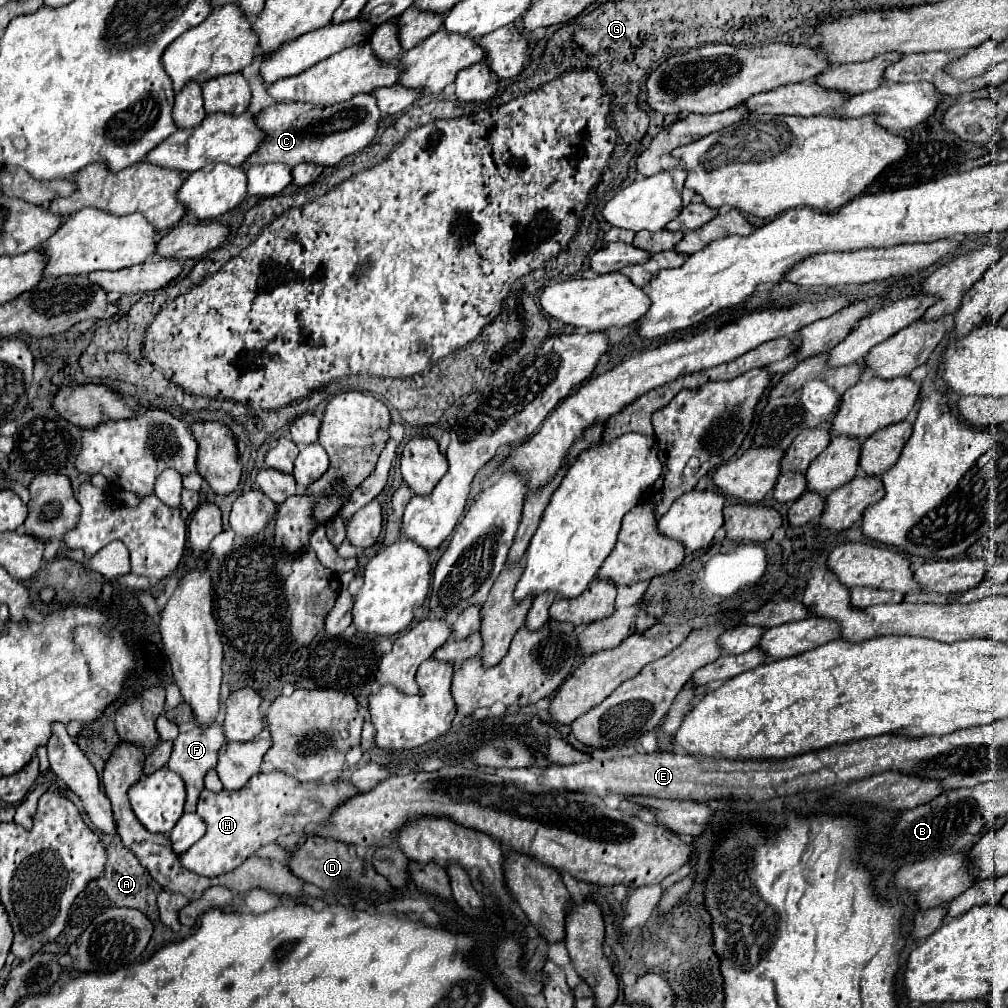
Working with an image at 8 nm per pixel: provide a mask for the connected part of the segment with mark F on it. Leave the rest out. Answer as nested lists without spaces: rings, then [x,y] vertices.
[[[187,724],[181,726],[181,734],[175,740],[173,746],[173,754],[169,760],[169,768],[173,772],[177,772],[187,788],[187,802],[185,802],[185,812],[195,812],[195,804],[199,798],[199,792],[203,790],[203,776],[209,768],[213,768],[217,764],[217,752],[225,742],[225,734],[223,728],[219,724],[213,724],[211,728],[197,728],[195,724]]]

